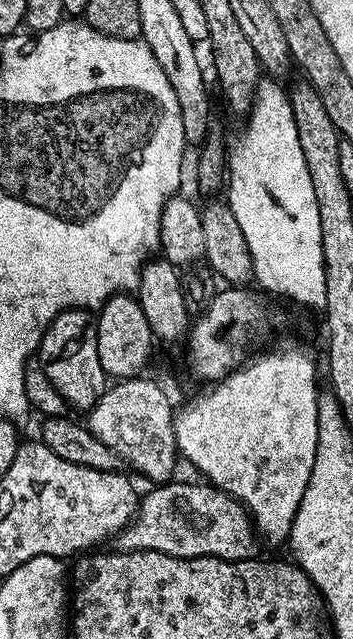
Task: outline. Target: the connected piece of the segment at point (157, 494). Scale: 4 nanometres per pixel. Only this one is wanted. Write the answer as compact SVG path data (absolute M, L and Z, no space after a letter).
M164 482L152 487L148 496L144 495L139 501L139 510L126 526L117 533L118 551L140 552L153 550L161 554L169 554L177 558L201 558L212 556L222 560L249 560L256 555L255 538L257 539L256 525L253 523L247 508L239 500L221 491L215 485L206 482L199 484L175 484Z

